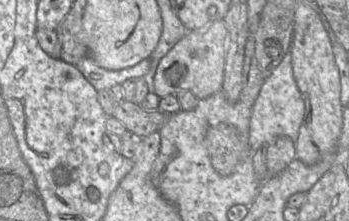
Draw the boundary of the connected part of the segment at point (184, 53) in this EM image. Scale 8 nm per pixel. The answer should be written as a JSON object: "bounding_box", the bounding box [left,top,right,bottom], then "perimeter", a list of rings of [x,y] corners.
{"bounding_box":[152,20,227,99],"perimeter":[[[223,20],[214,21],[206,27],[189,31],[160,60],[152,78],[152,91],[161,98],[188,90],[198,99],[205,99],[222,91],[227,35]]]}

